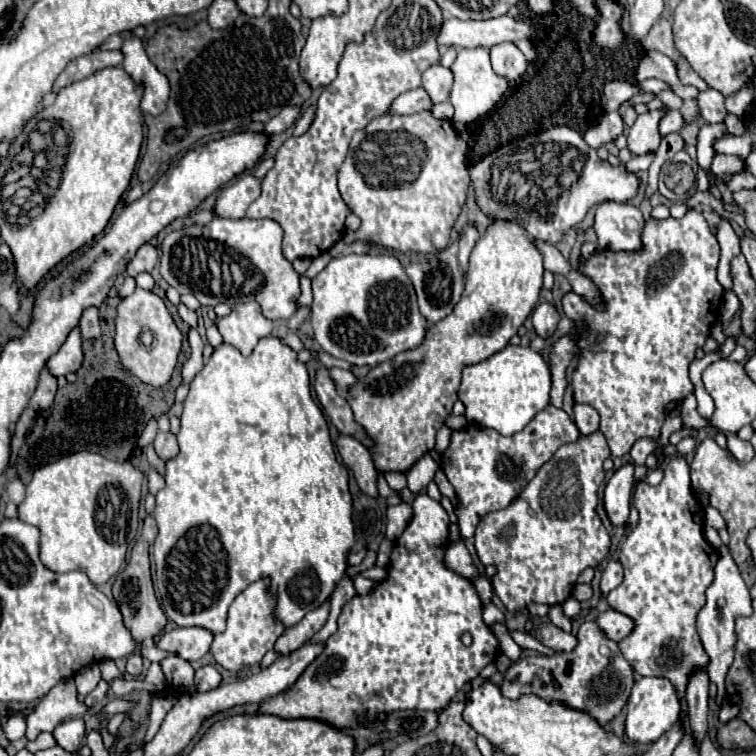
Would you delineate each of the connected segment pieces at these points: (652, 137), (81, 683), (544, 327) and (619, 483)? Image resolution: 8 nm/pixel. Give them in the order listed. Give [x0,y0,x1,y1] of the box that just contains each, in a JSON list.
[[627,110,663,156],[75,666,101,696],[533,302,559,338],[605,464,633,526]]

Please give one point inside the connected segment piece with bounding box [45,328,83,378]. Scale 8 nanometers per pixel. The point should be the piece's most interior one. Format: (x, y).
(68, 359)

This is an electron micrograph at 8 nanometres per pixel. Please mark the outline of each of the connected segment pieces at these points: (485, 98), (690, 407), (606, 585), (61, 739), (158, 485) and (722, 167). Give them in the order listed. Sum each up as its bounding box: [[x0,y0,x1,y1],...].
[[449,48,511,124],[681,394,708,430],[599,560,623,596],[53,718,87,752],[149,468,165,494],[711,154,745,174]]

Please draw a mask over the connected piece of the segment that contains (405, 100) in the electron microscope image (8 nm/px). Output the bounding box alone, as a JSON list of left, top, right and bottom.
[389,88,433,114]

